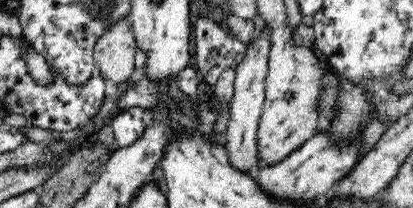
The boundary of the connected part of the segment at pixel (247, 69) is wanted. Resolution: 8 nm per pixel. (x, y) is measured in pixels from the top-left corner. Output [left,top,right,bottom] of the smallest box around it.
[224,26,270,174]

